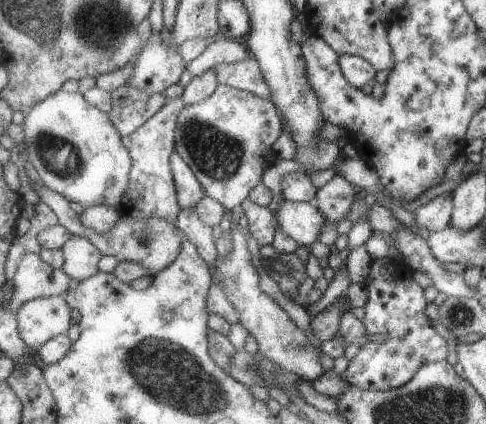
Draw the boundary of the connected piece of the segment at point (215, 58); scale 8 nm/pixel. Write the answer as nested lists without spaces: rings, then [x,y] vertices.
[[[223,37],[214,42],[198,59],[194,59],[188,65],[188,72],[192,77],[198,77],[208,73],[211,69],[222,64],[235,64],[252,57],[250,48],[243,39]]]

